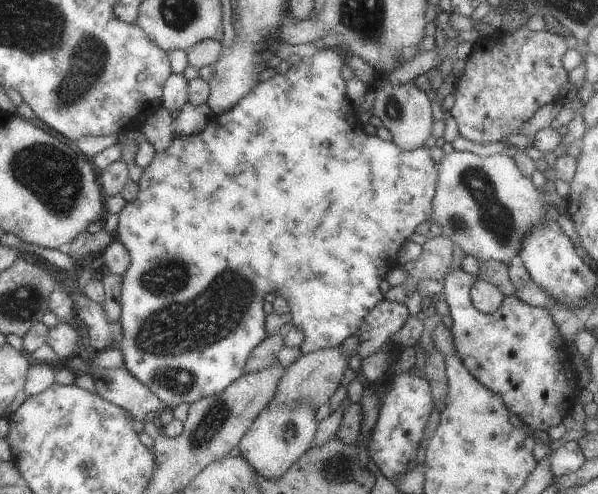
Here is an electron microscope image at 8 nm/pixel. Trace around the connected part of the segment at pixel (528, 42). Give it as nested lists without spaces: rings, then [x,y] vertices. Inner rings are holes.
[[[525,25],[515,29],[513,32],[494,30],[491,34],[481,34],[474,43],[464,72],[457,80],[455,103],[451,114],[456,120],[459,134],[464,139],[474,143],[494,143],[502,141],[517,133],[522,126],[530,119],[537,109],[543,105],[556,102],[562,85],[567,82],[567,71],[562,66],[562,58],[569,45],[565,35],[558,35],[552,32],[535,32]]]

